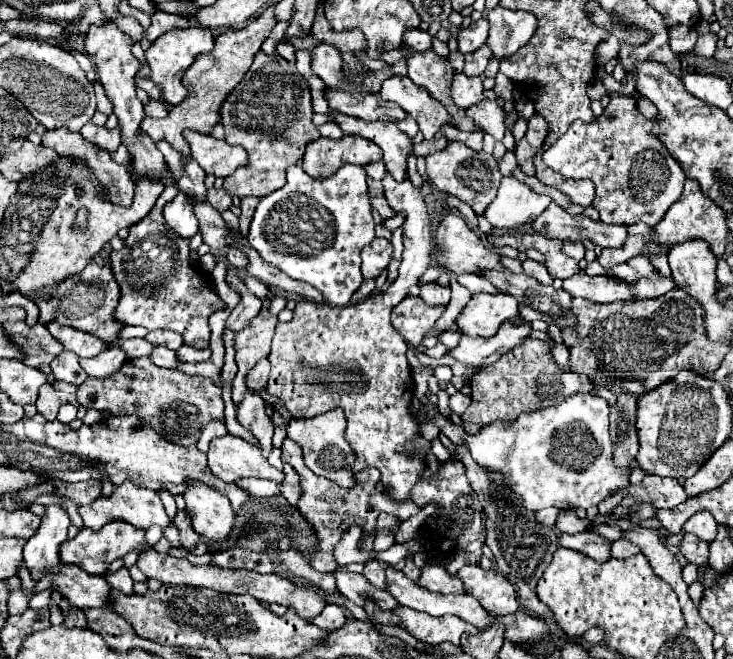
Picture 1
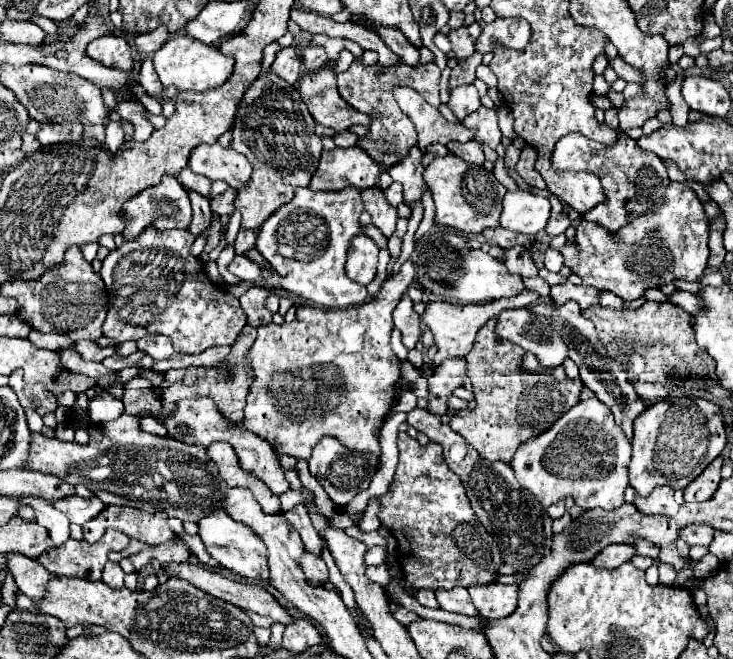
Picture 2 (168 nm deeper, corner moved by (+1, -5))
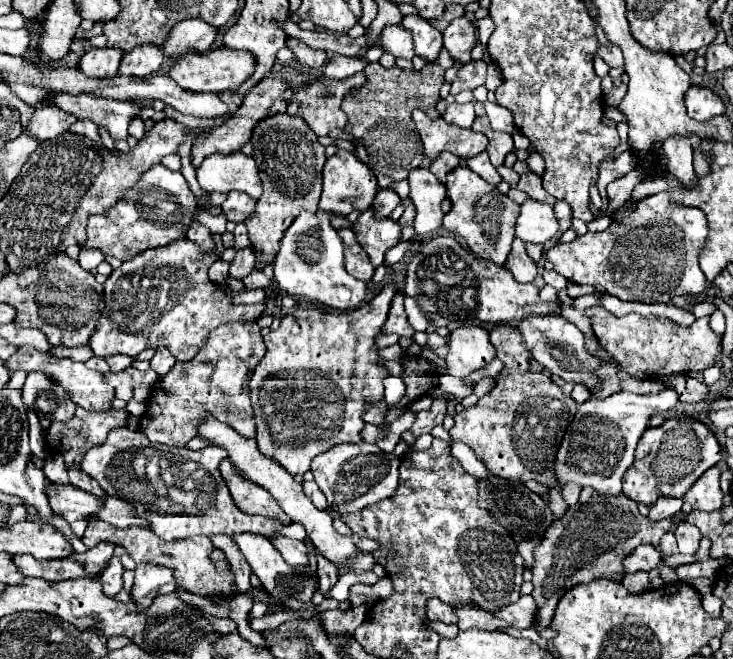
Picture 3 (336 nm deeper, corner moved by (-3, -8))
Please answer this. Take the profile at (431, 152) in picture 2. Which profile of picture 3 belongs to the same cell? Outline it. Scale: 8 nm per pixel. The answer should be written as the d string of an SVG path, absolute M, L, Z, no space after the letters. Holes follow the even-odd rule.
M442 152L434 162L432 162L432 166L430 166L430 172L436 176L436 178L440 178L440 182L444 182L444 178L446 178L446 174L450 172L450 170L454 170L456 166L460 166L460 158L456 158L454 154L450 154L450 152Z

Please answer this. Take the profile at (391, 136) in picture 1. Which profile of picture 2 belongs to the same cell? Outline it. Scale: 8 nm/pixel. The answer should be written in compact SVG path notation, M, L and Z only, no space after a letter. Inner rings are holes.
M410 147L410 153L396 165L392 165L390 169L386 169L394 181L402 183L404 187L404 199L406 205L412 205L414 201L418 201L422 197L422 191L426 187L424 179L422 179L422 163L420 163L420 149L418 147Z

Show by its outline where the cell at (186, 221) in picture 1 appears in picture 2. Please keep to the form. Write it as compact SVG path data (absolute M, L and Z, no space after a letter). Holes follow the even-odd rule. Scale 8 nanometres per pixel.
M164 177L160 185L150 187L146 191L142 191L140 195L136 195L134 199L130 199L128 203L124 203L124 215L128 217L128 227L122 233L126 241L136 239L144 227L154 225L156 229L164 231L164 229L186 229L188 223L192 221L192 207L190 207L190 199L186 189L174 179L174 177Z

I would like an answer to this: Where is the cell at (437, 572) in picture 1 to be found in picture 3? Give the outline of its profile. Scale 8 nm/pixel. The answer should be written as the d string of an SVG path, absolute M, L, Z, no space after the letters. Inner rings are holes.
M464 606L464 608L456 608L458 614L458 628L460 630L468 630L468 628L478 628L478 630L488 630L488 632L496 632L496 630L506 630L508 624L500 622L500 618L494 618L492 614L486 614L484 610L476 608L476 606Z

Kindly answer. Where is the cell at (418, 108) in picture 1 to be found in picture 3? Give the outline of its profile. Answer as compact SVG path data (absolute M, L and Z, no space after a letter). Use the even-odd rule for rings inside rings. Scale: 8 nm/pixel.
M414 110L412 118L420 132L424 152L430 160L434 160L440 152L452 152L458 158L472 158L480 154L488 146L488 138L482 132L464 130L452 124L446 124L442 118L430 120L422 110Z

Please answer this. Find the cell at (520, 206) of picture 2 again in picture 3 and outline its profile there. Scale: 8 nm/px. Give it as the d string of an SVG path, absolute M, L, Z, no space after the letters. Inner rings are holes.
M526 200L520 206L516 220L516 238L532 244L546 244L558 232L558 220L552 206L536 200Z

